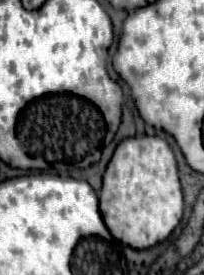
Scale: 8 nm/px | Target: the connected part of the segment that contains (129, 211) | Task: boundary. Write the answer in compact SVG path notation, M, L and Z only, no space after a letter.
M131 137L117 145L103 175L99 211L111 235L133 249L149 249L165 241L183 217L183 191L177 161L161 137Z

